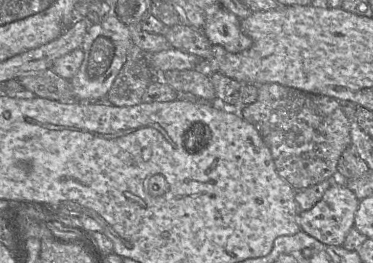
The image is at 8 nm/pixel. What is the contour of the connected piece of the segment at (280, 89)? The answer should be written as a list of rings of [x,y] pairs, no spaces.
[[[278,83],[258,85],[257,100],[242,107],[239,114],[252,124],[269,147],[280,177],[296,191],[311,187],[325,180],[338,181],[337,165],[342,152],[351,144],[351,126],[340,102],[326,95],[316,95]]]

